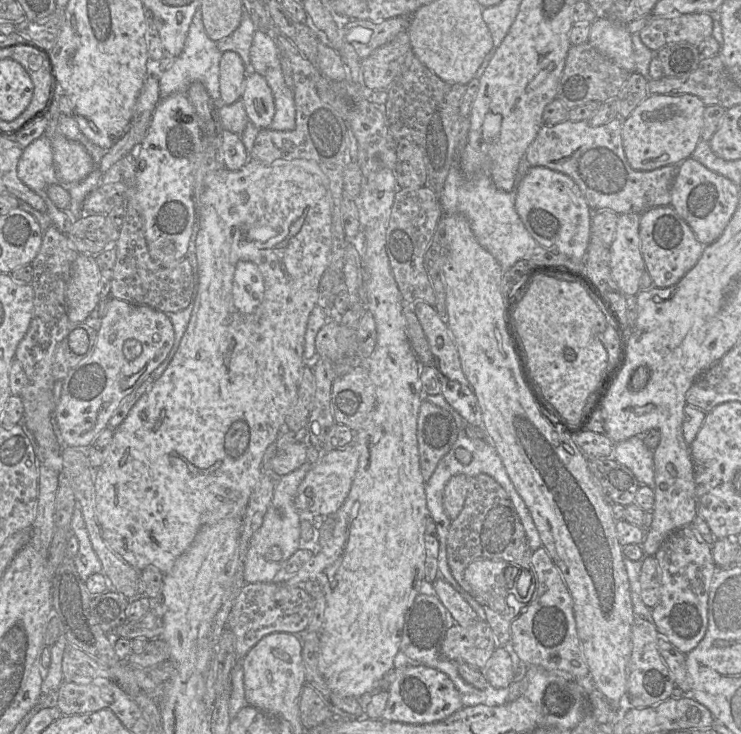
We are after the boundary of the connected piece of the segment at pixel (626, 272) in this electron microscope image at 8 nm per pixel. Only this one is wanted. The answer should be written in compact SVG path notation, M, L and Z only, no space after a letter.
M619 214L616 236L609 246L611 274L625 296L636 296L640 279L646 271L640 250L639 224L641 214Z

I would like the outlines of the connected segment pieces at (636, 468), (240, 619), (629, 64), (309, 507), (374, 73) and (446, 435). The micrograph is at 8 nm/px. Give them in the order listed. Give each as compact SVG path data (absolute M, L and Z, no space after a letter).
M643 434L613 444L613 458L628 467L637 480L654 490L654 450L647 448Z
M276 582L246 583L235 599L227 619L227 627L231 629L236 638L237 661L241 660L255 644L270 633L299 634L303 632L313 616L315 602L316 599L303 587L291 587Z
M596 18L589 26L588 43L622 69L635 71L635 54L625 24L609 19Z
M354 444L322 453L297 489L294 505L299 512L328 516L336 513L345 502L358 468L359 454Z
M402 32L363 59L362 73L366 88L387 90L399 74L405 55L411 49L408 33Z
M423 400L417 419L417 442L420 469L425 482L439 461L457 439L458 429L453 416L444 408Z

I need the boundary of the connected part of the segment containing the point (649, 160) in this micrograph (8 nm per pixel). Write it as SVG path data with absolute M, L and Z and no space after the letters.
M692 94L648 95L622 121L622 141L629 165L634 170L651 171L679 165L692 156L701 139L705 104Z

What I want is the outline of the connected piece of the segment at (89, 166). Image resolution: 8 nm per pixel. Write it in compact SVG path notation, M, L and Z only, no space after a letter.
M49 103L43 115L50 122L44 135L50 140L57 176L62 185L83 181L95 168L94 162L86 149L78 142L61 135L56 124L51 125L52 118Z

